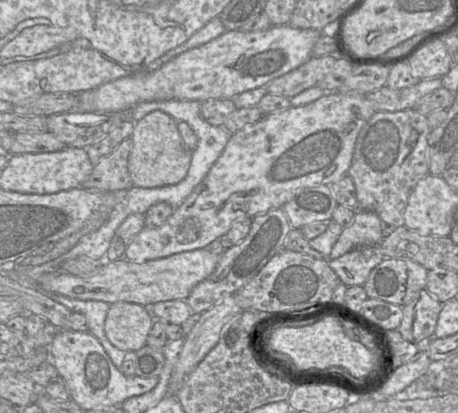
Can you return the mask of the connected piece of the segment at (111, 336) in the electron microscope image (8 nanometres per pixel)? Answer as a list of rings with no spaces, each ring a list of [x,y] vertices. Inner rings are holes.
[[[128,302],[110,305],[104,331],[111,344],[127,352],[119,368],[125,376],[135,376],[135,352],[146,345],[154,320],[148,307]]]

